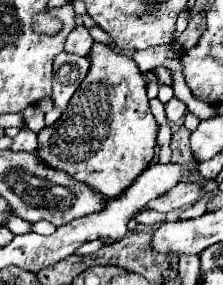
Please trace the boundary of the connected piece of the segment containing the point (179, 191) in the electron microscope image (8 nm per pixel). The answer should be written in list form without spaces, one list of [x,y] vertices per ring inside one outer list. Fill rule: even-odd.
[[[178,183],[176,187],[172,187],[172,191],[166,191],[164,195],[160,195],[160,199],[152,199],[152,203],[144,207],[144,211],[154,209],[154,211],[168,213],[170,209],[188,207],[198,199],[200,191],[202,191],[202,183]]]

